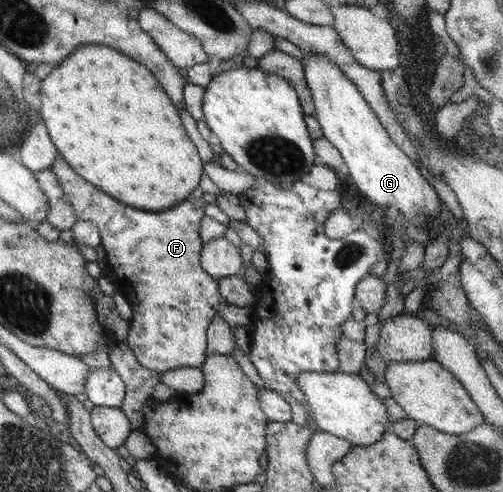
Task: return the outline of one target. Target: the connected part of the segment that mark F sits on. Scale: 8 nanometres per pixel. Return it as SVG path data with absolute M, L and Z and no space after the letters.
M58 157L49 169L56 176L66 199L70 202L76 220L92 222L99 229L101 245L106 250L105 263L112 266L114 274L120 280L118 290L121 290L132 305L133 316L126 343L132 349L137 361L144 368L160 374L168 370L202 366L208 357L208 328L222 310L223 302L246 311L258 303L258 297L254 297L241 274L215 279L202 268L201 251L204 243L199 234L205 216L202 202L185 201L162 212L142 212L110 198L108 194L100 192L98 188L82 180L61 157Z

